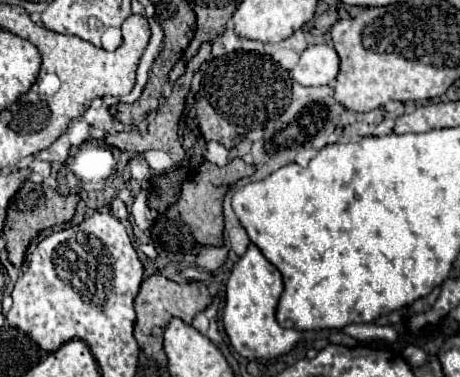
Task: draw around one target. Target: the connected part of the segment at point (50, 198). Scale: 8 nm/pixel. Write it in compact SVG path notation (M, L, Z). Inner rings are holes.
M24 182L22 188L16 192L16 196L10 200L8 206L8 216L4 222L4 240L6 240L6 252L8 252L8 260L20 268L20 264L24 262L24 254L26 248L30 244L32 238L38 236L40 230L46 230L54 224L64 224L70 222L74 216L74 208L78 204L78 194L68 194L68 196L60 196L54 188L50 188L48 184L32 184L32 182Z

